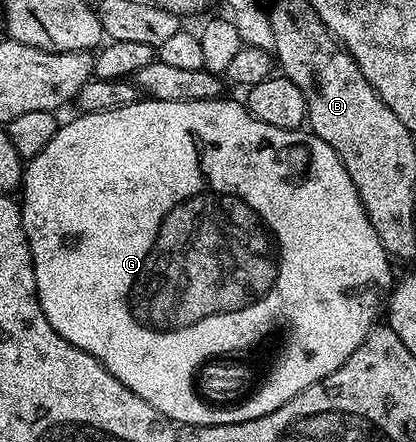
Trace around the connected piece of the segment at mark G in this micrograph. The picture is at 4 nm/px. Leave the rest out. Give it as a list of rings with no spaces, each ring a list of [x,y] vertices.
[[[228,96],[211,100],[191,100],[190,102],[142,100],[127,108],[115,108],[94,114],[81,112],[76,116],[78,118],[71,119],[66,126],[65,123],[58,125],[55,136],[51,136],[51,144],[47,144],[47,148],[43,148],[43,152],[28,159],[19,187],[21,223],[23,232],[27,236],[27,244],[33,261],[37,299],[51,328],[55,328],[55,332],[59,332],[59,336],[63,336],[63,340],[75,344],[75,348],[79,348],[83,352],[95,356],[95,360],[99,360],[99,364],[103,364],[103,368],[107,368],[107,372],[111,372],[111,376],[115,376],[115,380],[119,380],[127,388],[131,388],[131,392],[135,392],[135,396],[147,400],[147,404],[151,404],[151,408],[155,408],[170,422],[187,426],[214,426],[215,424],[246,422],[255,420],[259,416],[267,416],[267,412],[275,412],[275,408],[279,408],[283,404],[287,404],[287,400],[299,396],[299,392],[303,392],[303,388],[311,388],[311,384],[323,380],[323,376],[331,376],[331,372],[335,372],[335,368],[342,366],[347,360],[347,356],[351,356],[351,352],[355,352],[355,348],[359,348],[359,344],[363,344],[363,340],[369,335],[370,330],[378,325],[377,313],[380,310],[382,313],[383,299],[395,282],[395,277],[393,278],[392,272],[389,271],[391,259],[383,248],[383,244],[379,244],[379,236],[375,236],[375,228],[371,228],[371,220],[367,220],[367,212],[363,208],[355,184],[351,180],[351,176],[347,176],[347,168],[343,168],[343,160],[339,160],[339,156],[335,152],[335,148],[331,148],[331,144],[319,140],[319,136],[315,136],[305,128],[288,130],[287,128],[275,128],[275,124],[263,124],[263,120],[259,120],[248,110],[244,101],[237,99],[236,102],[235,99],[228,98]]]

